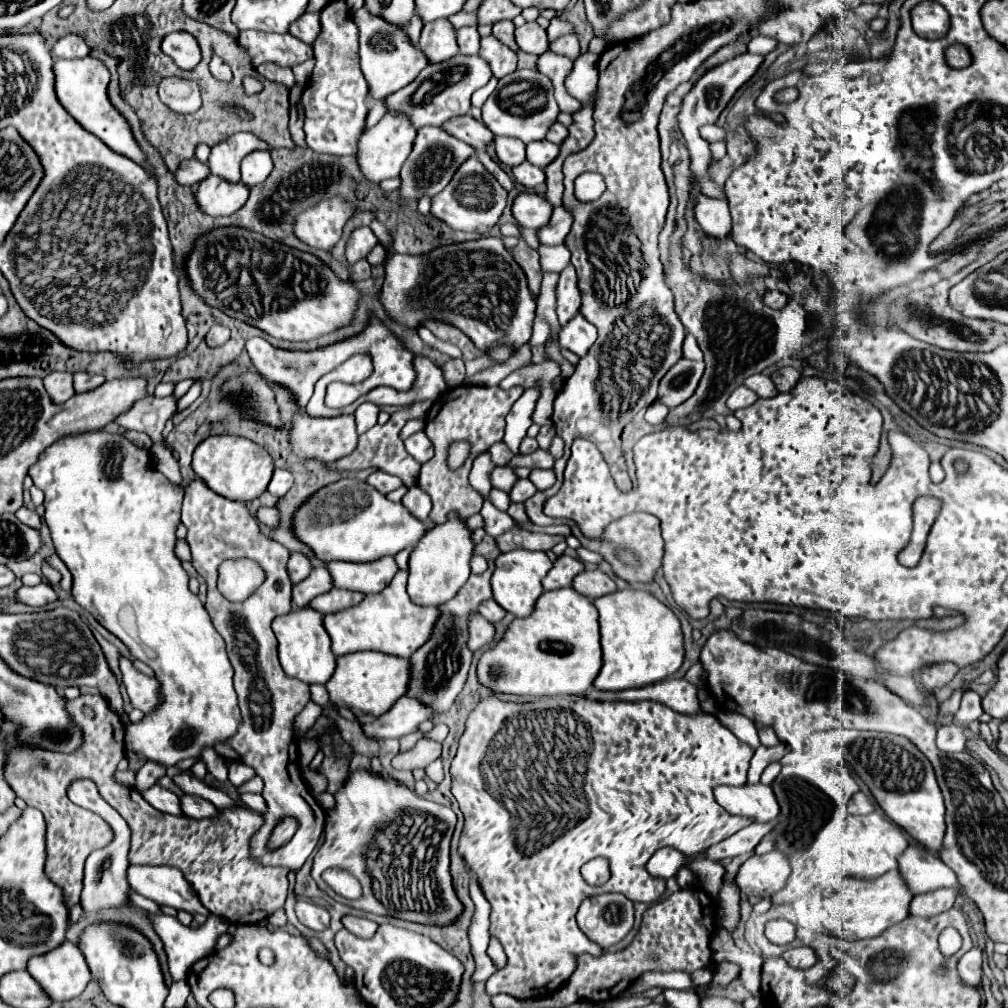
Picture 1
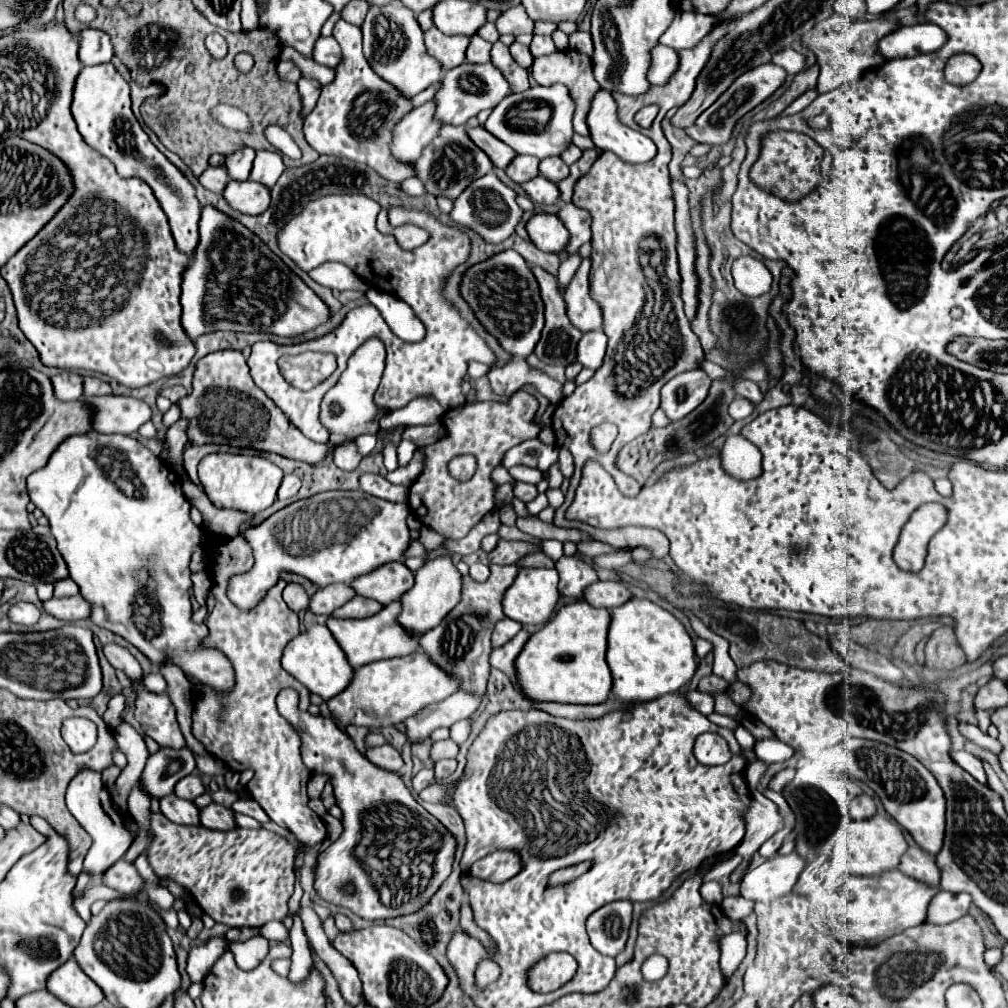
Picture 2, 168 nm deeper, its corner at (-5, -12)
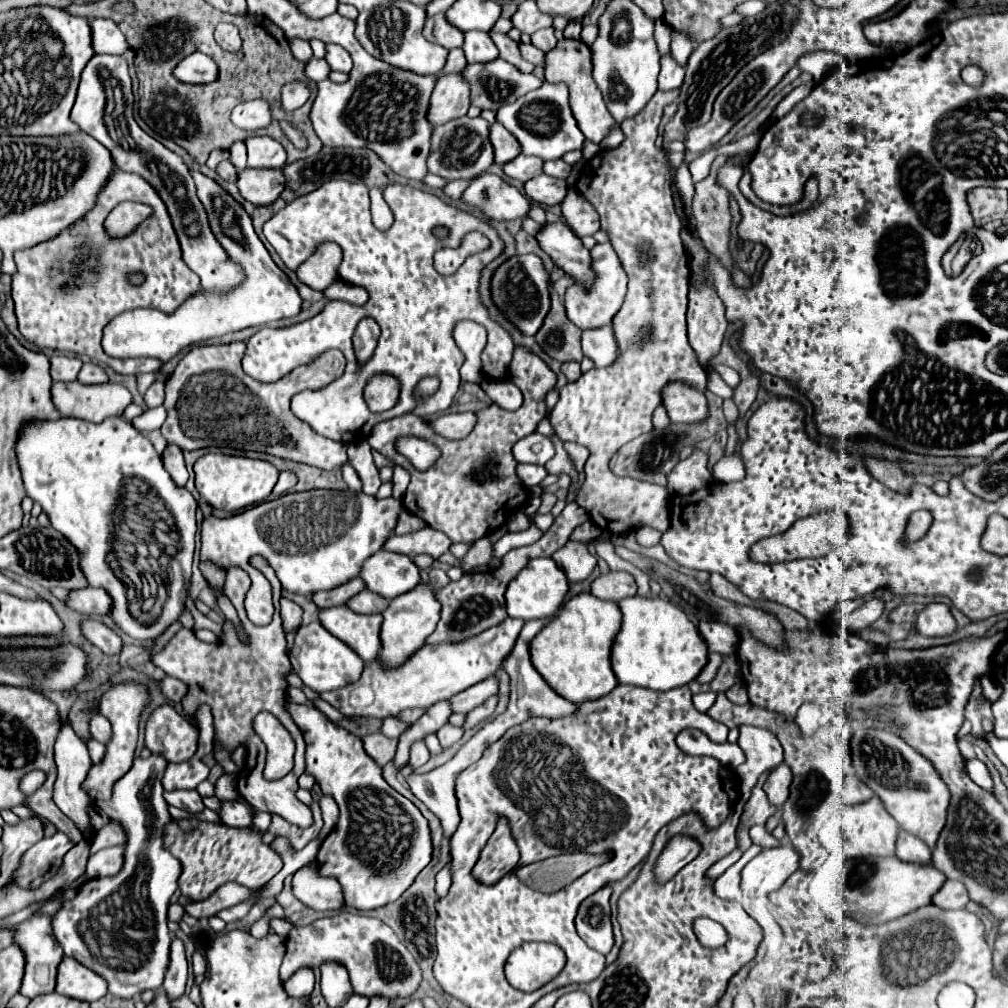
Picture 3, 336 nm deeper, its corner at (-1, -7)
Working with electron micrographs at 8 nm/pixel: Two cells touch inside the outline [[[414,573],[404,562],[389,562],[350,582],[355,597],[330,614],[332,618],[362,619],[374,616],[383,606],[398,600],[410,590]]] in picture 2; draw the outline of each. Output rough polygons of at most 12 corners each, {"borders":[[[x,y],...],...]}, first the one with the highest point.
{"borders":[[[389,562],[355,578],[356,595],[385,606],[413,583],[404,562]],[[355,595],[330,617],[362,619],[374,616],[380,602]]]}

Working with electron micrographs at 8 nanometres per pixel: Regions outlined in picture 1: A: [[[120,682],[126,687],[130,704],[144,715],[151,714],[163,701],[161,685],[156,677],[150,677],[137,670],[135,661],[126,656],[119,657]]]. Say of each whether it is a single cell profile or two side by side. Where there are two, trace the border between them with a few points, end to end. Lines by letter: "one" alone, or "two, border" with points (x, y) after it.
A: one

